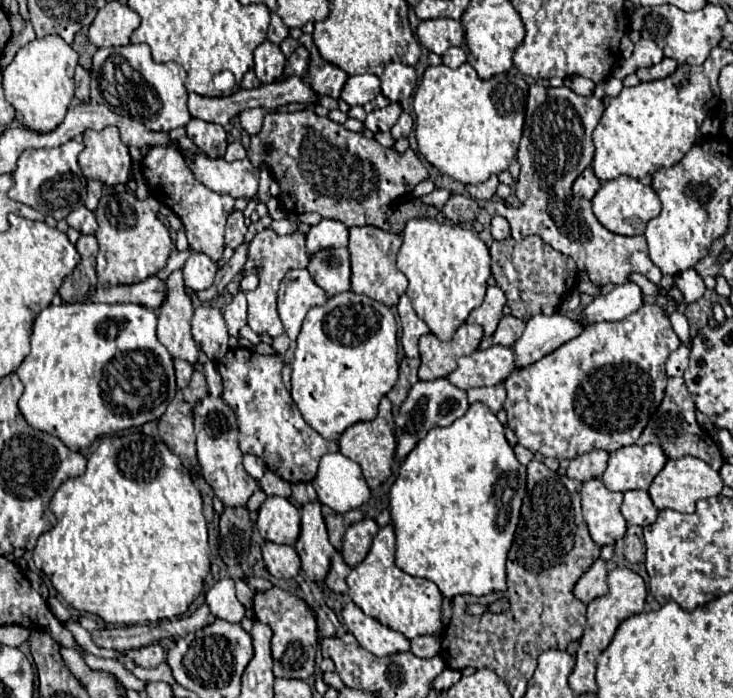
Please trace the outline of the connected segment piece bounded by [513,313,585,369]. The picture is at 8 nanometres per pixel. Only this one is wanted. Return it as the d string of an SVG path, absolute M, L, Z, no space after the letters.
M559 313L555 315L535 315L527 321L523 335L515 341L513 349L517 355L515 369L527 367L533 361L543 359L553 353L563 343L575 339L585 329L583 321L569 319Z

